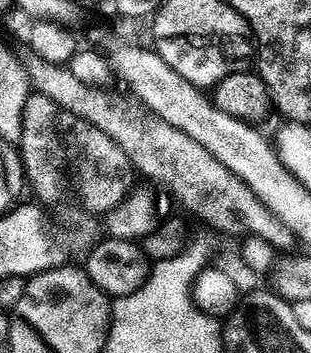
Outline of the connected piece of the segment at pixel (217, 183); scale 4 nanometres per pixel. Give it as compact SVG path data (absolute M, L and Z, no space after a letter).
M31 53L25 54L22 62L33 92L48 97L62 110L68 110L74 116L102 129L107 137L112 137L121 147L131 166L139 174L141 171L154 182L161 183L190 214L197 215L204 222L202 224L213 232L224 237L246 235L263 237L277 249L283 249L294 243L292 231L286 229L286 225L282 225L282 221L278 221L278 217L274 217L274 213L270 213L270 209L266 209L266 205L262 205L262 201L258 201L258 197L254 197L254 193L248 186L238 177L234 177L234 173L230 173L230 169L226 169L226 165L222 165L222 161L218 161L210 153L206 153L206 149L202 149L202 145L198 145L198 141L194 141L194 137L186 137L186 133L182 133L182 129L174 129L174 125L166 125L166 121L162 121L151 111L146 110L143 105L137 105L135 102L126 103L114 95L107 95L109 92L103 88L90 87L84 81L78 81L78 77L74 77L74 73L66 65L55 67L52 63L42 61L42 57Z

